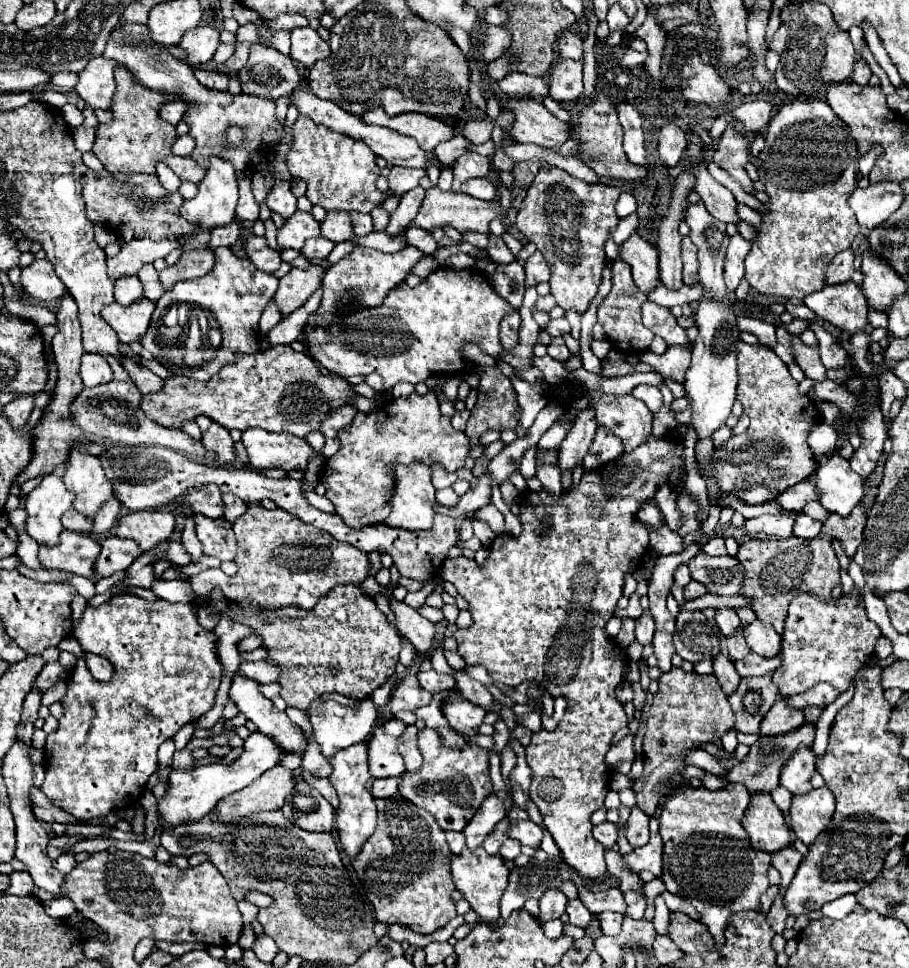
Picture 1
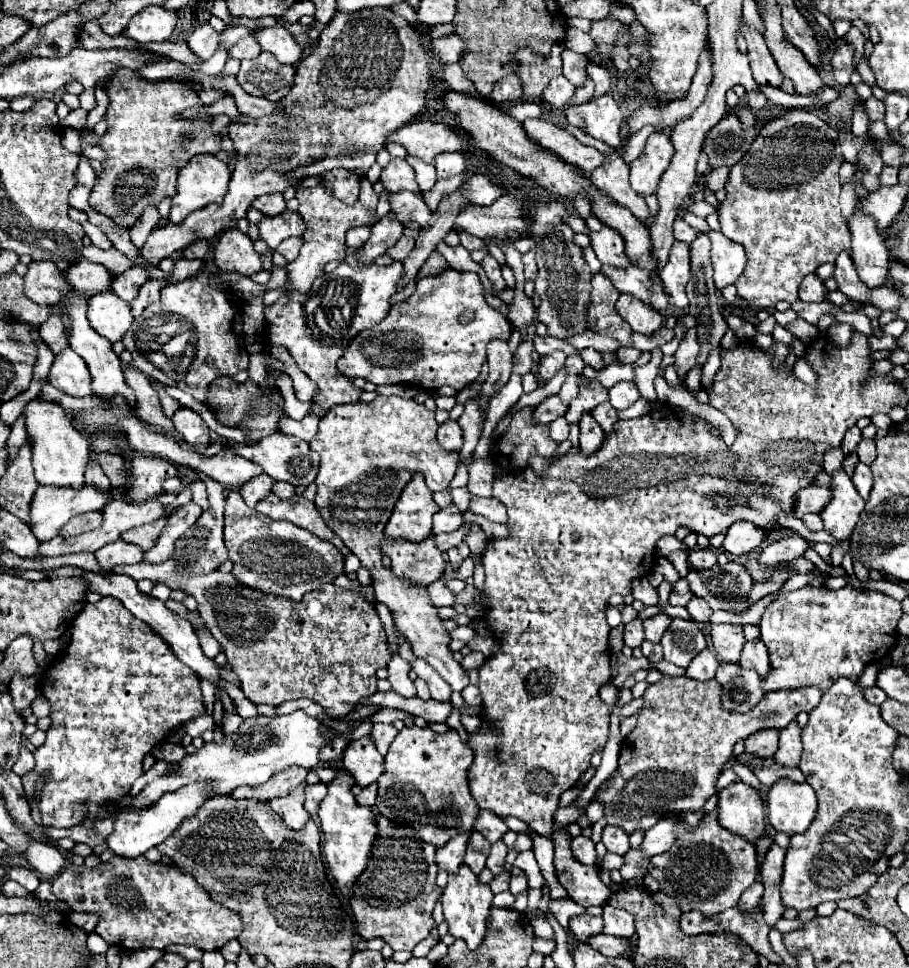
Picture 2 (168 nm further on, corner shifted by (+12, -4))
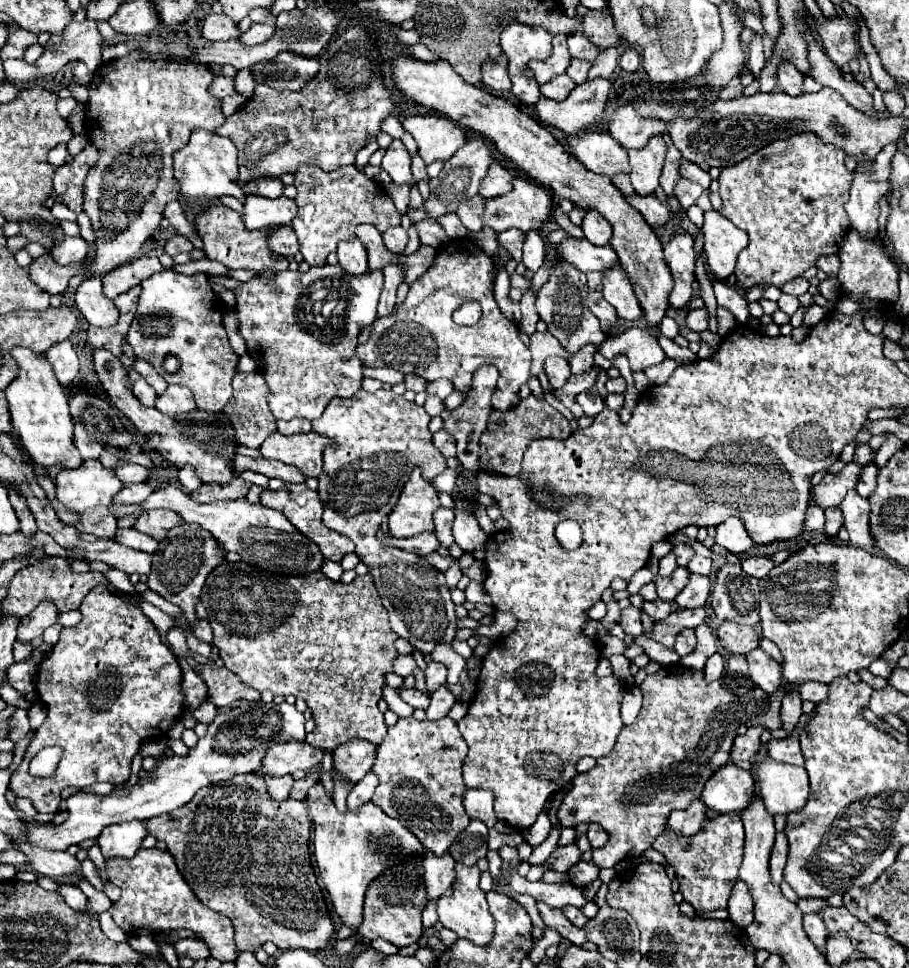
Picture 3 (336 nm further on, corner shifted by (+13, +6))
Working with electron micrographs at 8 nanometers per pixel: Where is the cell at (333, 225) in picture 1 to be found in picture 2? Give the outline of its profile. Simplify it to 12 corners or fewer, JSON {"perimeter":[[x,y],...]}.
{"perimeter":[[298,190],[306,222],[300,256],[288,264],[284,294],[310,292],[326,262],[346,258],[346,230],[370,226],[360,202]]}

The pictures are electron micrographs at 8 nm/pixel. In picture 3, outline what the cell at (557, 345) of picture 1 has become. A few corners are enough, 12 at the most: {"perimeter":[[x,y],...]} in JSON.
{"perimeter":[[561,356],[545,362],[549,384],[559,390],[569,378],[569,362]]}

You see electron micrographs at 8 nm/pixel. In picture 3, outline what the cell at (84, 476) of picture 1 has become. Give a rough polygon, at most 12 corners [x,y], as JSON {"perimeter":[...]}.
{"perimeter":[[9,354],[13,432],[43,468],[81,466],[67,394],[43,354]]}

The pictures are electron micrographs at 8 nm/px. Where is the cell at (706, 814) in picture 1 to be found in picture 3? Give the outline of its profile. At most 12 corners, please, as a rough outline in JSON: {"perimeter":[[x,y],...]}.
{"perimeter":[[739,814],[651,844],[695,910],[727,908],[743,862]]}

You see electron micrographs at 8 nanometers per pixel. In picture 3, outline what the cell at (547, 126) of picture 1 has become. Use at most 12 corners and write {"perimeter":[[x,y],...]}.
{"perimeter":[[607,132],[569,136],[573,156],[591,172],[629,174],[627,150]]}

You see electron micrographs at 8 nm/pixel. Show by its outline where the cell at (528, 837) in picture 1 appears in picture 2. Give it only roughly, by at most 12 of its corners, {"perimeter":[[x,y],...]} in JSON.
{"perimeter":[[480,810],[474,830],[498,842],[508,832],[500,816]]}

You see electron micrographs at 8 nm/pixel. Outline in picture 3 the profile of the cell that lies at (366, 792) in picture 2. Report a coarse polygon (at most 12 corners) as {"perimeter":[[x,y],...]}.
{"perimeter":[[371,772],[353,786],[347,796],[347,810],[369,802],[377,788]]}

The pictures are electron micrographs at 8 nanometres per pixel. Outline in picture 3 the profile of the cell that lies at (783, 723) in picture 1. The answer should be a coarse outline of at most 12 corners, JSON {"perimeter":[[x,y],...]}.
{"perimeter":[[751,726],[737,736],[731,760],[751,760],[765,728]]}

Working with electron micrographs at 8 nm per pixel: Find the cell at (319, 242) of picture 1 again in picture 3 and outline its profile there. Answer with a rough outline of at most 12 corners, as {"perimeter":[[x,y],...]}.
{"perimeter":[[291,226],[275,230],[269,246],[275,254],[293,256],[299,250]]}

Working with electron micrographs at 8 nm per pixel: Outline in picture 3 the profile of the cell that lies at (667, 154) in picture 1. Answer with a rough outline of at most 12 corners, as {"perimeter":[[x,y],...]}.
{"perimeter":[[653,136],[629,150],[631,184],[639,196],[659,188],[665,142]]}

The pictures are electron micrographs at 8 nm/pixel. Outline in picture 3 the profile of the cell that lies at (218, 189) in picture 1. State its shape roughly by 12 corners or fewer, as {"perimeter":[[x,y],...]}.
{"perimeter":[[193,130],[175,156],[187,200],[227,194],[237,184],[237,148],[215,132]]}

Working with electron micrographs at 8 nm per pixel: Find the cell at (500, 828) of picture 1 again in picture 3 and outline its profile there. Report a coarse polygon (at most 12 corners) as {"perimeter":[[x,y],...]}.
{"perimeter":[[471,824],[447,852],[455,862],[473,866],[485,858],[487,826]]}

